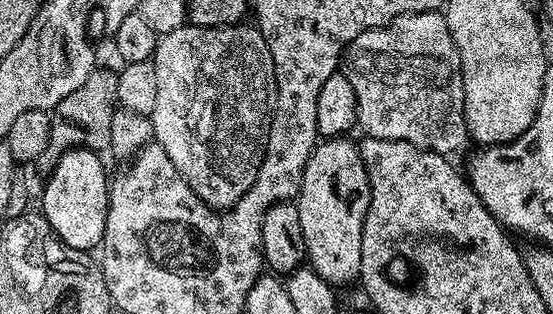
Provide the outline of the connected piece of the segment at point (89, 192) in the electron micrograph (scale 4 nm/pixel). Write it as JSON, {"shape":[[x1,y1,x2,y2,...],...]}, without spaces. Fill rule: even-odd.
{"shape":[[86,146,82,148,70,148,62,156,55,167,51,169,46,177,47,185,43,188,43,208,41,215,47,219,49,226,60,238,69,246,77,250,90,253,91,248,98,249,103,242,105,234,105,222,107,221,107,198,109,195,109,175,103,169,103,164,99,161,100,153]]}

